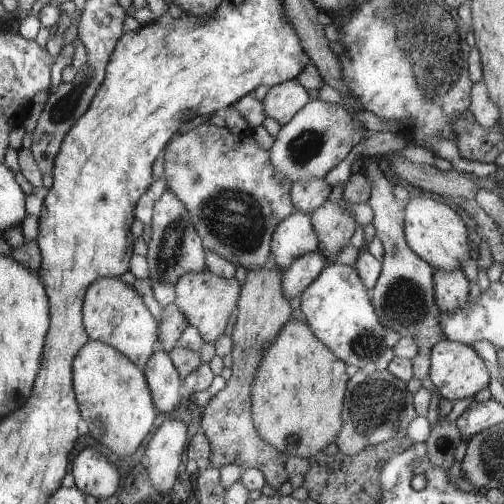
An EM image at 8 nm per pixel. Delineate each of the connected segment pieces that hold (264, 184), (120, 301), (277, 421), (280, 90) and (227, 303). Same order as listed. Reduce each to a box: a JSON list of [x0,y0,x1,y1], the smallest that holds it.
[[163,122,294,272],[82,278,158,369],[253,320,349,460],[261,79,310,126],[174,267,241,344]]

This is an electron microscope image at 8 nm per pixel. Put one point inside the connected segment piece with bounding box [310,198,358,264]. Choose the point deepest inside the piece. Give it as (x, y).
(334, 225)

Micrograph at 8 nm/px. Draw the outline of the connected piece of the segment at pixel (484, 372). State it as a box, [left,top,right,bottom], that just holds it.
[428,339,491,402]

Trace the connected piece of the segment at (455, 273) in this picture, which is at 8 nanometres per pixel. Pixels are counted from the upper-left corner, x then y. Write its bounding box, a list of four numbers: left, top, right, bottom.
[436,270,470,312]

